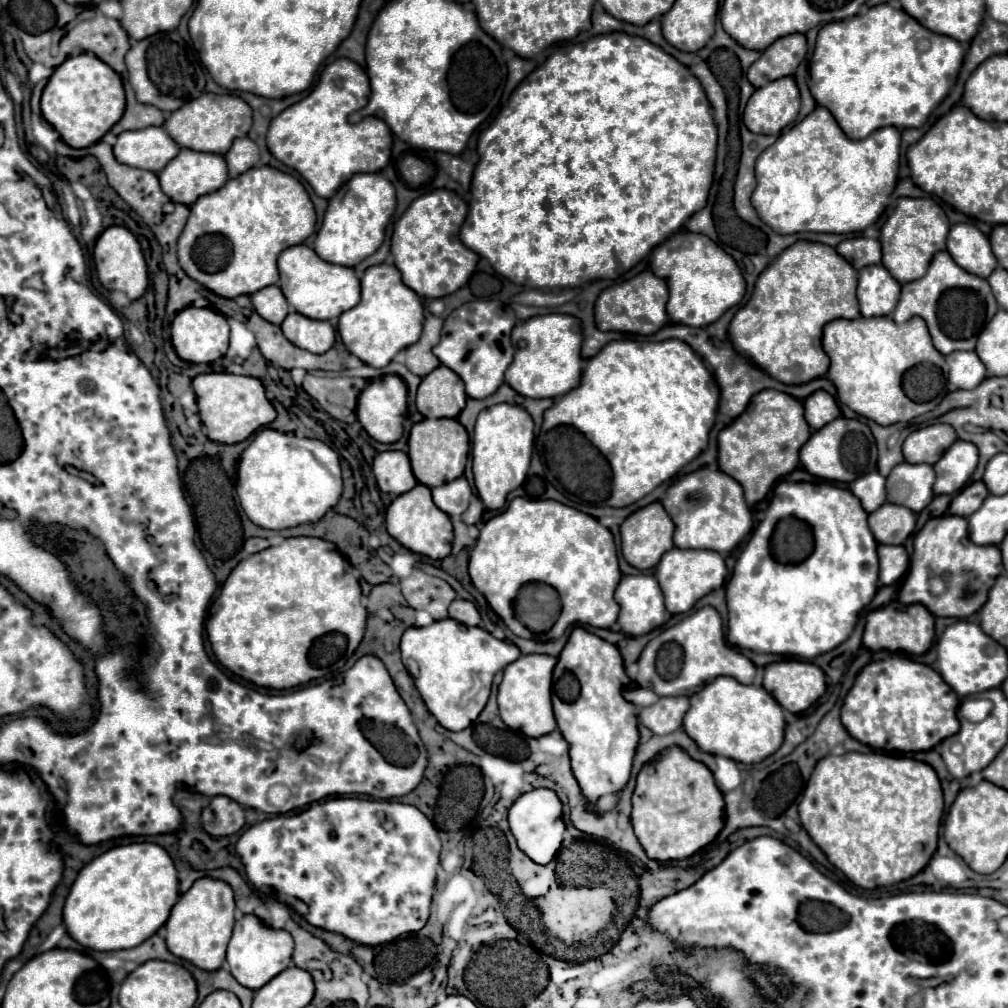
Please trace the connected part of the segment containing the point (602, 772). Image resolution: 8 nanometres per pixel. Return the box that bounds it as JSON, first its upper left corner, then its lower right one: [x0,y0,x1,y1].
[553,627,638,805]

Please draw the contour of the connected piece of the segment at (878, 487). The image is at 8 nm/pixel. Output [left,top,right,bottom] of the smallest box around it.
[850,471,886,513]

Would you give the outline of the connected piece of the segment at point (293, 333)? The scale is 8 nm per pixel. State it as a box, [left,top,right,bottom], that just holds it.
[280,311,336,353]

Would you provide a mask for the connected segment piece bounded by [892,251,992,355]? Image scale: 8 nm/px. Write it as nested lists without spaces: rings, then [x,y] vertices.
[[[940,251],[930,261],[930,267],[922,279],[902,285],[902,297],[892,313],[892,319],[902,323],[914,315],[922,317],[930,329],[936,349],[942,355],[952,351],[970,351],[976,345],[980,329],[984,329],[990,319],[992,307],[984,307],[990,293],[992,289],[986,279],[960,269],[952,257],[948,257],[948,251]]]

